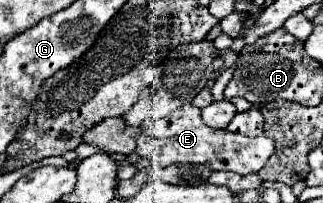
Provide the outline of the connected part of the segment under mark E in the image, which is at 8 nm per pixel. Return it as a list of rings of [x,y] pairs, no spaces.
[[[188,103],[176,109],[170,117],[142,123],[142,135],[136,141],[136,153],[138,157],[156,161],[162,167],[174,163],[190,163],[206,165],[212,171],[234,171],[238,175],[250,175],[258,173],[274,155],[274,141],[264,135],[246,137],[230,133],[228,129],[212,129],[202,121],[202,111]]]

